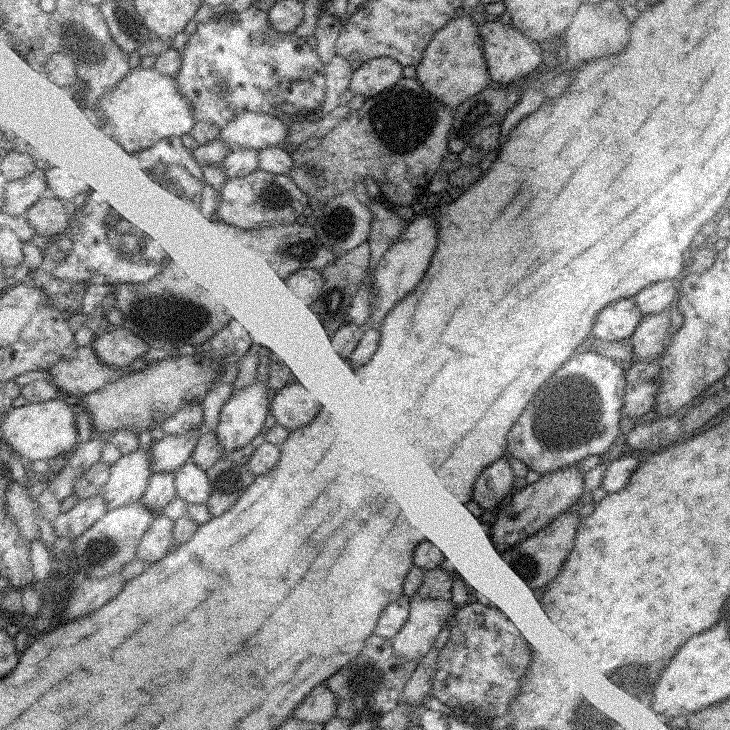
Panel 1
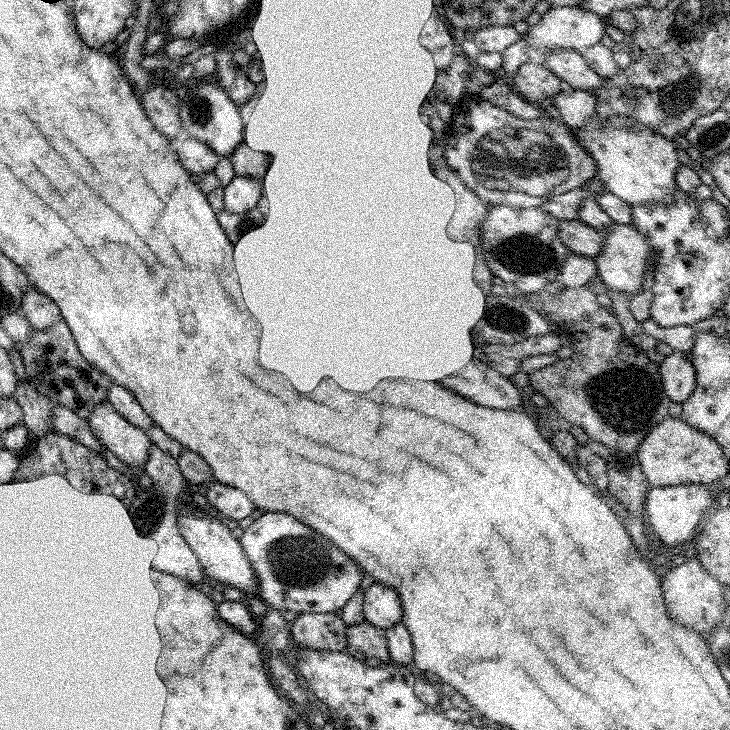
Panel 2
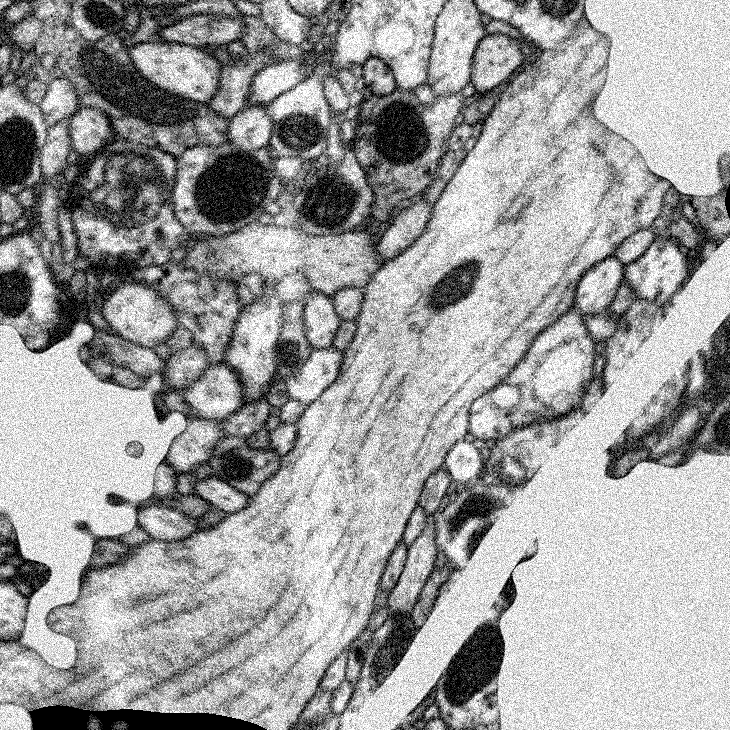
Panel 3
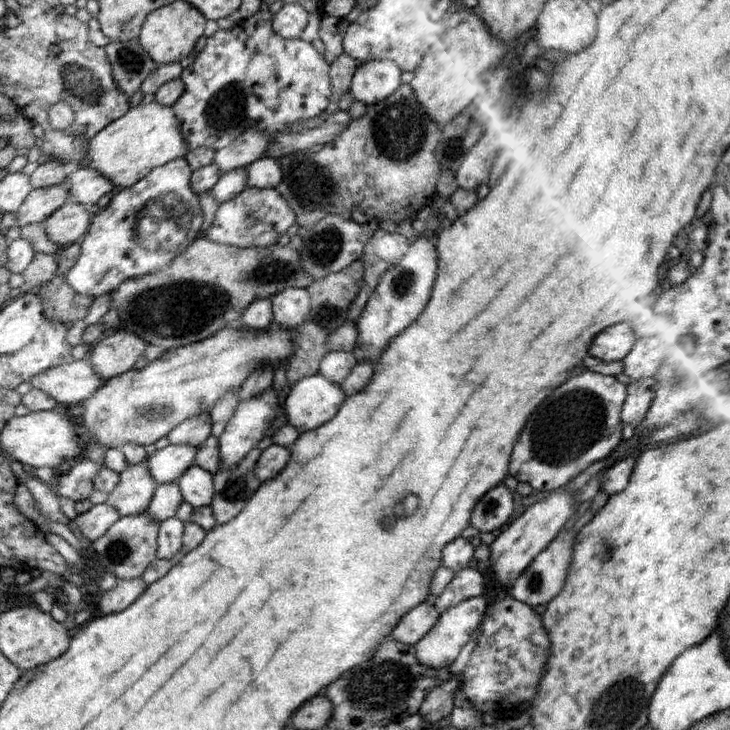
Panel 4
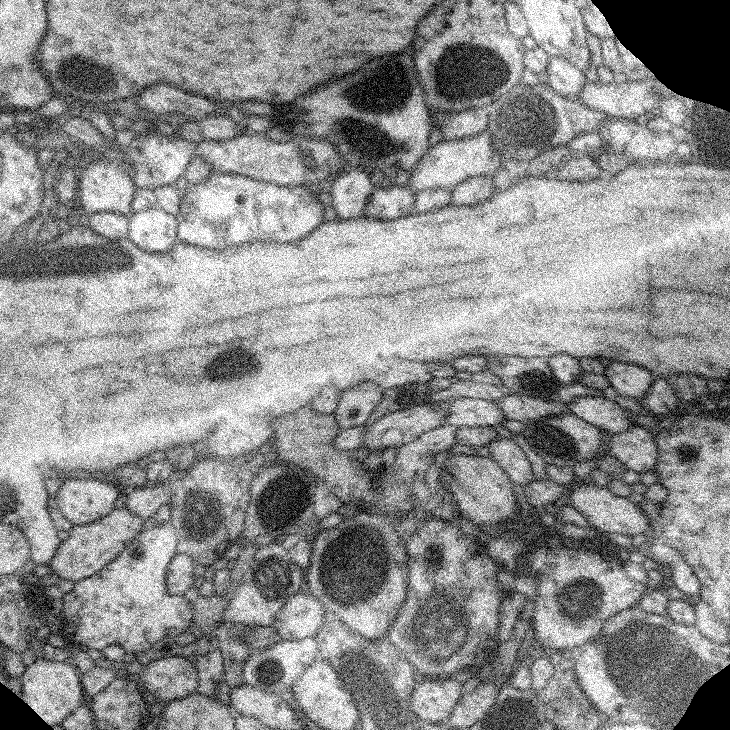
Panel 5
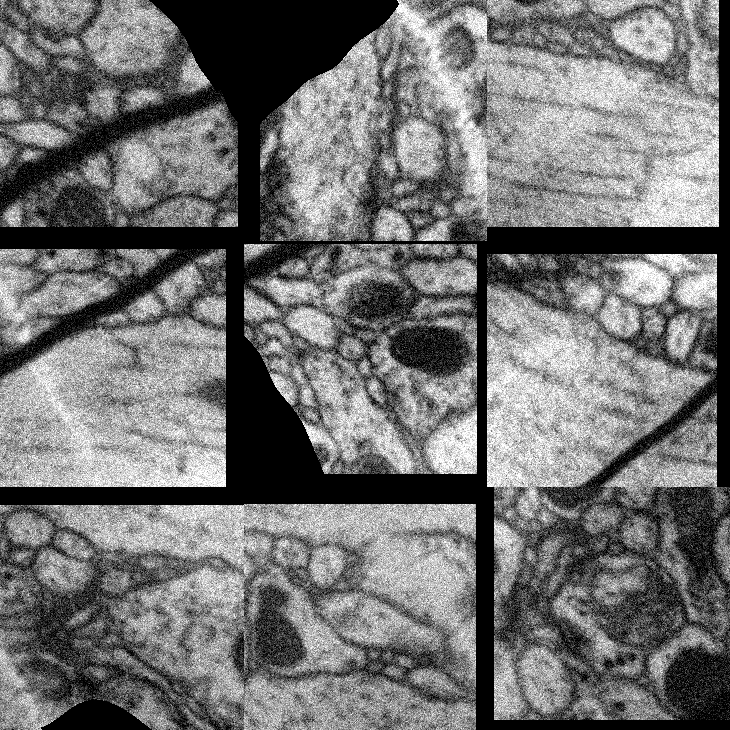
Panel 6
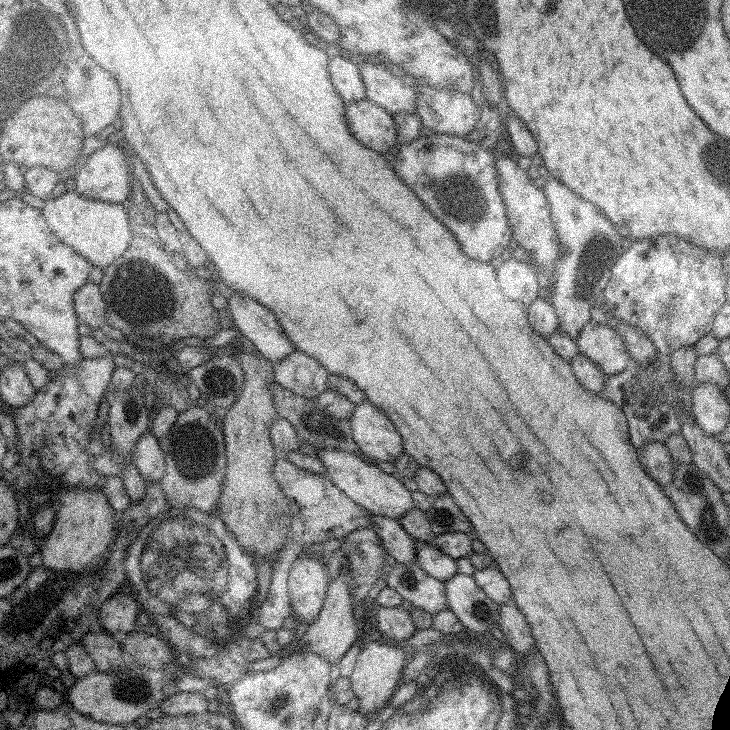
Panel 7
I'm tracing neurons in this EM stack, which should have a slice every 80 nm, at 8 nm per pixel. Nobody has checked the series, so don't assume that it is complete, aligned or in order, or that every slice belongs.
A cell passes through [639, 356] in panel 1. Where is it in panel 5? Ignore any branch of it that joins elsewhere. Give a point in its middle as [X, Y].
[108, 185]

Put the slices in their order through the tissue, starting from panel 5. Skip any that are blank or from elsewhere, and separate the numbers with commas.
5, 3, 6, 7, 2, 1, 4

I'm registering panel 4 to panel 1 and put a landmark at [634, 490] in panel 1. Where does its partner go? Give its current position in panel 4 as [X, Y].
[638, 484]

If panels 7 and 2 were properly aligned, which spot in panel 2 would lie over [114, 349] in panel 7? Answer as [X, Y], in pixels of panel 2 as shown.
[650, 339]

